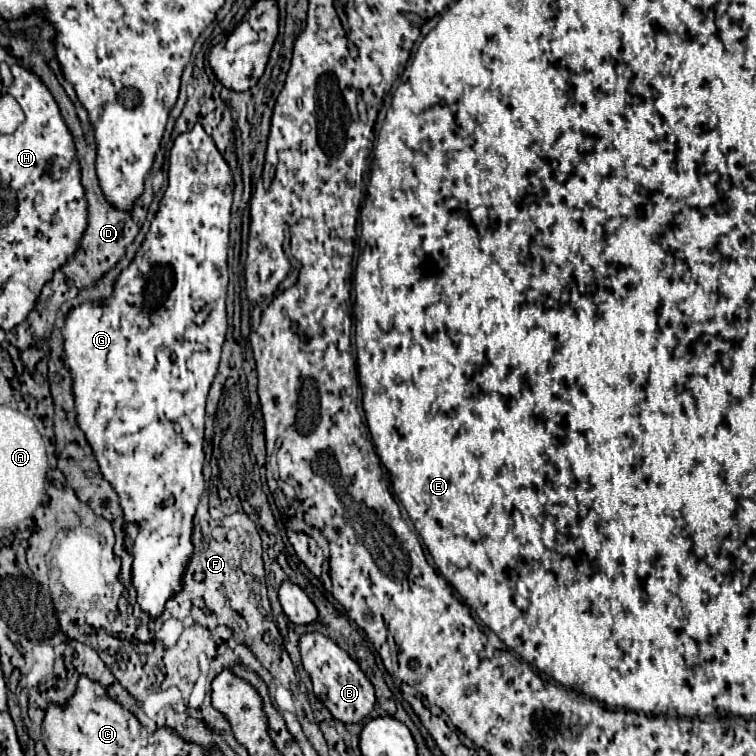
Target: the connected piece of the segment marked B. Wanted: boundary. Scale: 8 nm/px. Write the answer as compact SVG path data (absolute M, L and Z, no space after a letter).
M306 632L298 640L302 666L308 672L316 698L330 710L330 714L346 724L360 722L364 716L368 716L376 704L374 688L360 670L360 666L330 638L326 638L320 632Z

